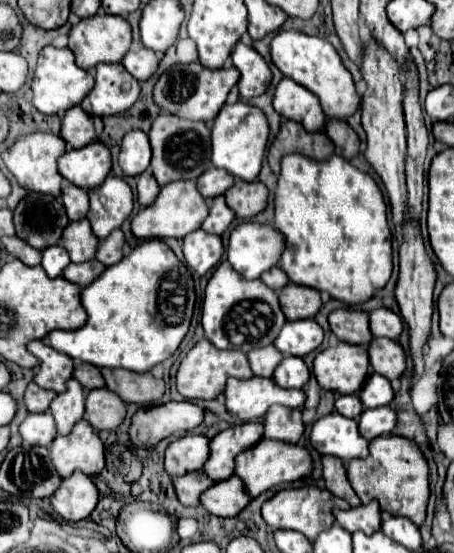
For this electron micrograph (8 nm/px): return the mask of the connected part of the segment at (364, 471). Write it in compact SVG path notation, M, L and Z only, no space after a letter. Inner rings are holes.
M398 435L376 437L370 441L370 455L364 459L348 461L346 473L352 489L356 491L356 495L364 505L376 499L382 511L388 511L390 515L408 517L418 527L422 525L426 517L426 503L430 497L430 489L428 489L428 465L416 443Z

